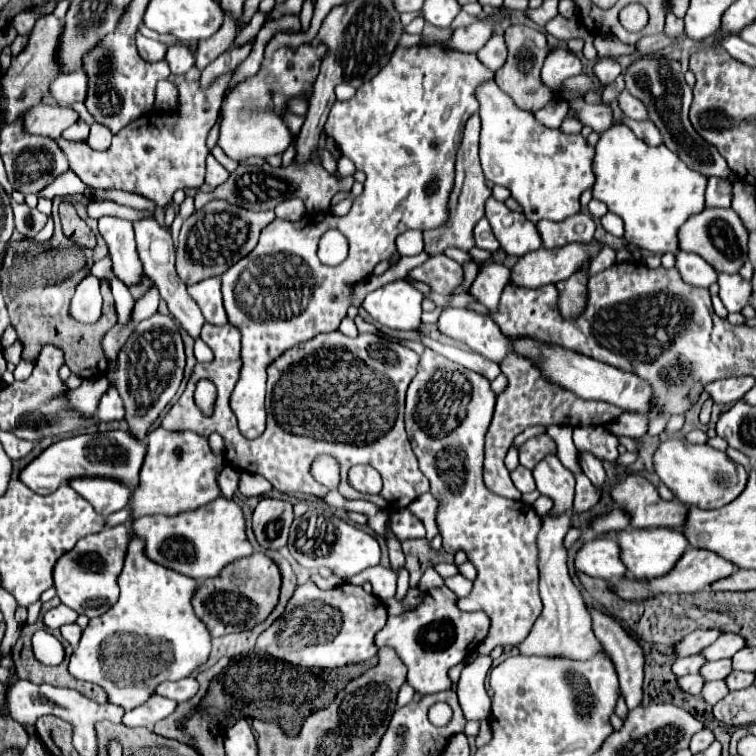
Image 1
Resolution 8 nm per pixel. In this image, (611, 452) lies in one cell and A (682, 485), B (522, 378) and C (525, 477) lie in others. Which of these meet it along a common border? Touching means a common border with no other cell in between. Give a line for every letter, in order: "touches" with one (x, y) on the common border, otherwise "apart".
A: apart
B: touches (589, 425)
C: apart

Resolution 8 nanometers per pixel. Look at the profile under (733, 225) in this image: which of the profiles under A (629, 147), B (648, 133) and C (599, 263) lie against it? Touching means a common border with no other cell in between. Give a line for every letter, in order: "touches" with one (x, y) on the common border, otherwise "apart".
A: touches (683, 225)
B: apart
C: apart

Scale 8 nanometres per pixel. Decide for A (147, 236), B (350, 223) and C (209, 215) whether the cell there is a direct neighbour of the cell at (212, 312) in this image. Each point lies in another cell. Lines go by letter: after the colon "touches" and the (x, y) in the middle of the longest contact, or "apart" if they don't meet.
A: touches (196, 303)
B: touches (223, 299)
C: touches (202, 279)

